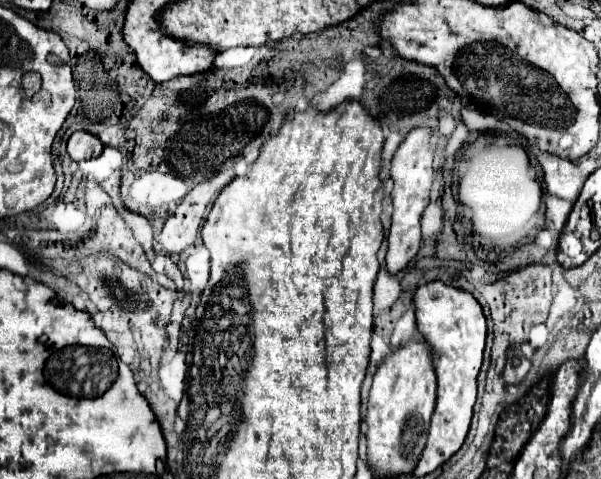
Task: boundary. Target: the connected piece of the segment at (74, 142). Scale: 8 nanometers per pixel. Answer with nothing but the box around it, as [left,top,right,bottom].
[68,130,104,162]

